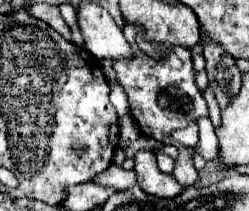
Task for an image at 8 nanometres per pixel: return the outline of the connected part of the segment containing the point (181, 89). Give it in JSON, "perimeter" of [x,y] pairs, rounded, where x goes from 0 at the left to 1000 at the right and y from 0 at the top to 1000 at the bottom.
{"perimeter":[[[498,118],[490,147],[498,147],[506,194],[530,223],[530,280],[450,289],[450,318],[466,336],[474,393],[514,441],[522,536],[546,564],[554,602],[570,611],[570,640],[610,649],[643,678],[683,678],[715,706],[695,829],[739,886],[763,886],[795,858],[795,810],[779,801],[771,758],[787,716],[771,697],[739,697],[731,678],[707,678],[691,659],[691,621],[755,602],[771,573],[795,573],[803,555],[835,545],[835,507],[827,507],[827,479],[811,460],[811,431],[787,412],[787,384],[779,384],[787,336],[771,318],[771,261],[739,223],[691,223],[691,232],[675,232],[675,251],[659,251],[659,280],[618,289],[610,270],[570,251],[538,194],[546,156],[562,147],[554,118]]]}

